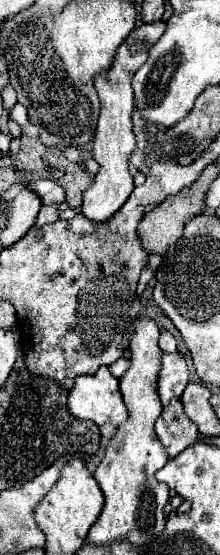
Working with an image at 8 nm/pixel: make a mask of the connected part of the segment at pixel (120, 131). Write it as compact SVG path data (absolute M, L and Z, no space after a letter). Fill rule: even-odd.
M165 21L157 23L143 23L133 29L127 41L121 43L117 57L107 75L97 75L95 89L101 99L101 113L93 141L93 157L99 163L99 173L95 175L95 183L83 195L83 215L93 221L107 221L129 197L133 191L133 177L127 169L127 159L135 147L135 135L131 129L131 113L133 113L133 87L131 79L133 73L147 61L147 51L159 37L165 33ZM139 41L139 49L135 43Z

